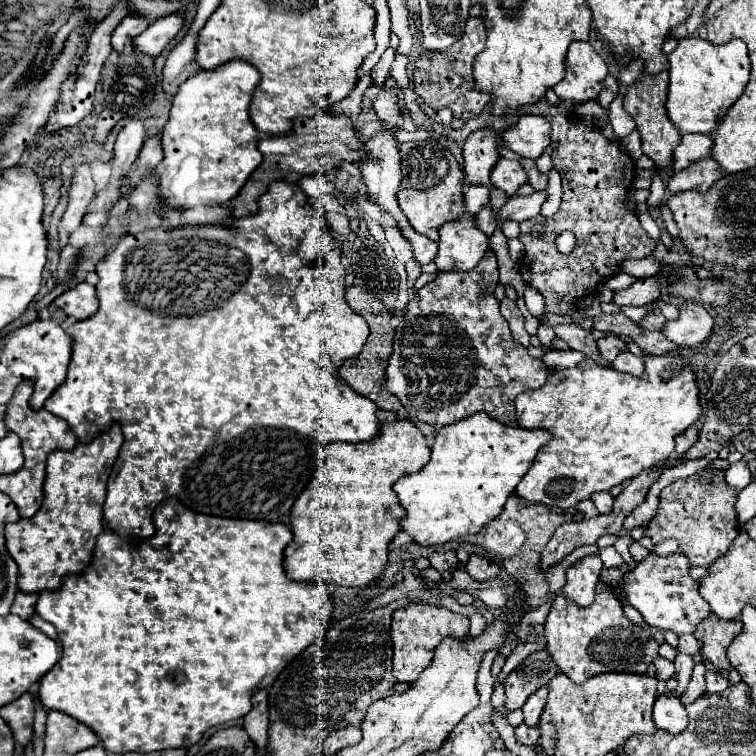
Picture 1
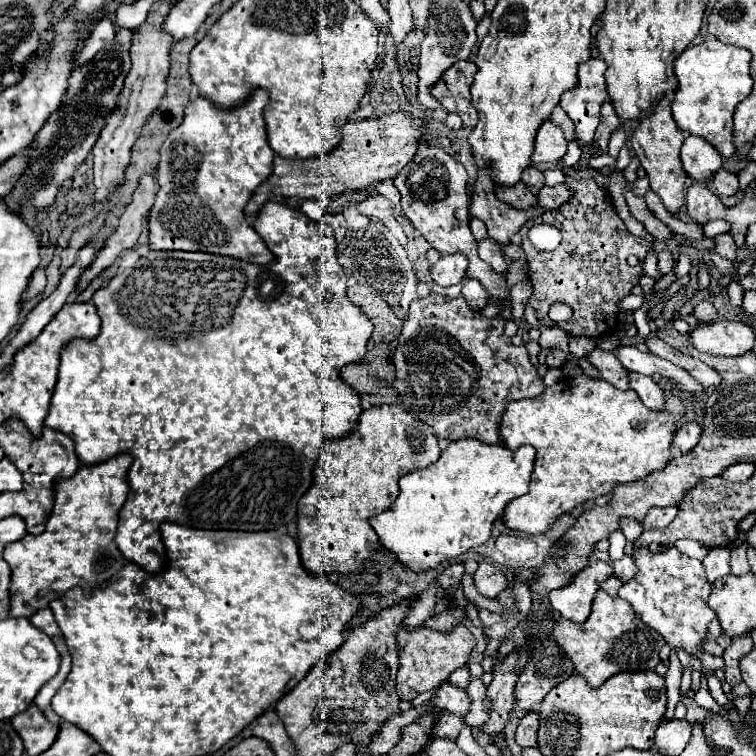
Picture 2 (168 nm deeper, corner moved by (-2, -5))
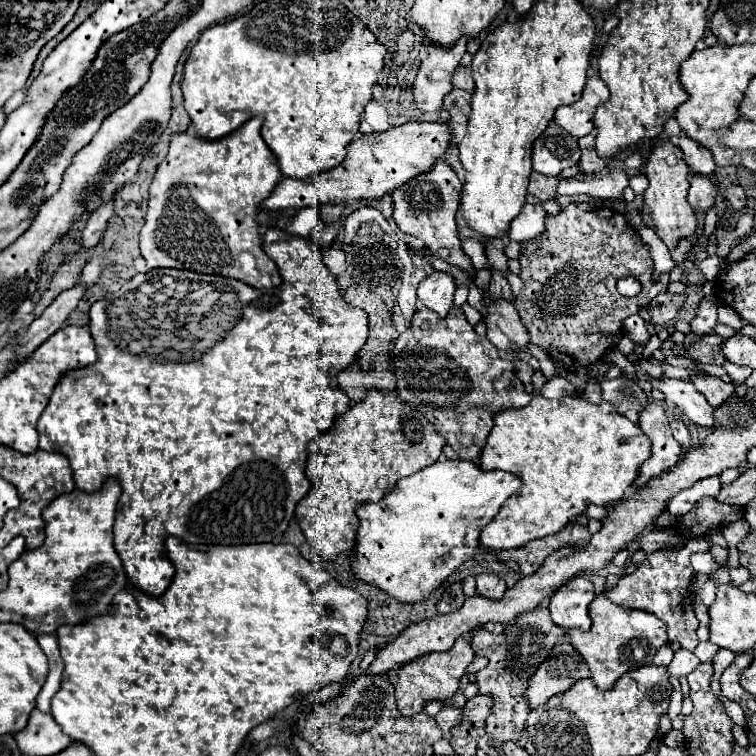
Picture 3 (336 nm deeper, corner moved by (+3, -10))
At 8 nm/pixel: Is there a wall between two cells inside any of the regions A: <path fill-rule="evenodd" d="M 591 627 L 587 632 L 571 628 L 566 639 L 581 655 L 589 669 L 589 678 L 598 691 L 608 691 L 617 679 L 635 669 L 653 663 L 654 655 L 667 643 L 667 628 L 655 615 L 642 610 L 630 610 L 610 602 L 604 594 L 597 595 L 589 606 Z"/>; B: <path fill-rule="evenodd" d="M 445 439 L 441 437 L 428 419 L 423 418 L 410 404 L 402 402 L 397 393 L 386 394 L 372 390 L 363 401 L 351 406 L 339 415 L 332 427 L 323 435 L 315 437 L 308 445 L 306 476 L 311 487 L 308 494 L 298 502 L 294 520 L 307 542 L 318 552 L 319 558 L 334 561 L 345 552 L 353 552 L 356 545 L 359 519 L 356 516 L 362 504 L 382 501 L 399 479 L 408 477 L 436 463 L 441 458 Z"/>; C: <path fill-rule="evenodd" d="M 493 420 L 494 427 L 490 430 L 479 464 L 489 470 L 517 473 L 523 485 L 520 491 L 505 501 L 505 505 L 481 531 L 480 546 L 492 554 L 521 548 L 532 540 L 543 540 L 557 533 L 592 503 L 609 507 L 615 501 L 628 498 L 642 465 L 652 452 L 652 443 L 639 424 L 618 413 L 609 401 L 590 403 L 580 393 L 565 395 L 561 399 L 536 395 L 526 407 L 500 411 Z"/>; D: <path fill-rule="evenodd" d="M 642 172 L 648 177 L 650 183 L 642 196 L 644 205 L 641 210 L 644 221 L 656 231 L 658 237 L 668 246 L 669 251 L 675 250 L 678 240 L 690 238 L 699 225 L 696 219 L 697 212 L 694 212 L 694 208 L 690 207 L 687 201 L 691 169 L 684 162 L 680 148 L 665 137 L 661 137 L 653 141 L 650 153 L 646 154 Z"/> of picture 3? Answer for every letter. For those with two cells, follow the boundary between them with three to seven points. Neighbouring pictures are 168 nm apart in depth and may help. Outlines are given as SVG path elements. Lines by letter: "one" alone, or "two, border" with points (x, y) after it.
A: one
B: one
C: one
D: one

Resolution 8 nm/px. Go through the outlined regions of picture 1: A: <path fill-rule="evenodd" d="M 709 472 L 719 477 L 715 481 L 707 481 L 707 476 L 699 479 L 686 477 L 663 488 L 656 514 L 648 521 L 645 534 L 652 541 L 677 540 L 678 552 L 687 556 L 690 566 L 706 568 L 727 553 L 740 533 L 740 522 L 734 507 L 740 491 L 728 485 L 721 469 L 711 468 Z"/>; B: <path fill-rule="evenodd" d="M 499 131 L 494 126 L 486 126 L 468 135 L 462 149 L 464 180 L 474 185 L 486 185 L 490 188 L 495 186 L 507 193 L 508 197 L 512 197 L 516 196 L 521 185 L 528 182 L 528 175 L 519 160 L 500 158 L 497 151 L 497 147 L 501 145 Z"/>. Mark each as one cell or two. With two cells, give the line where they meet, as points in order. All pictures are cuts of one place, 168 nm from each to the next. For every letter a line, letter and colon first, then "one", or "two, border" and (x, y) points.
A: one
B: two, border (500, 158), (492, 166), (489, 174), (489, 180), (494, 185)

